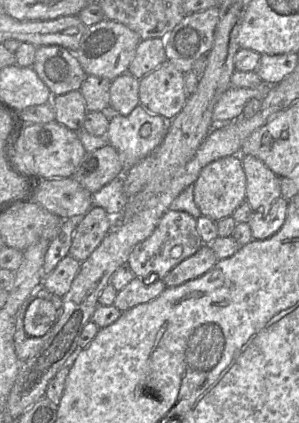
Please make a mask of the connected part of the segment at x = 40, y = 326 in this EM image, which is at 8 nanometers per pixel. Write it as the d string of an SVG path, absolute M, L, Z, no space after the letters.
M40 286L27 298L29 299L29 306L26 308L24 330L30 337L45 335L60 317L62 303L57 295L50 293L51 292Z

